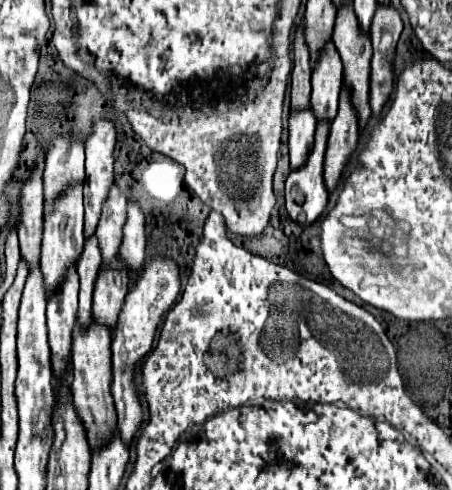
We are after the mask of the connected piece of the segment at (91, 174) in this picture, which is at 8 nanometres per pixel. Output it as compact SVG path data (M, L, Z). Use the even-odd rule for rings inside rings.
M98 119L92 133L86 137L86 181L84 181L84 209L86 223L84 235L94 233L102 201L108 193L108 185L114 181L114 145L116 129L108 119Z

